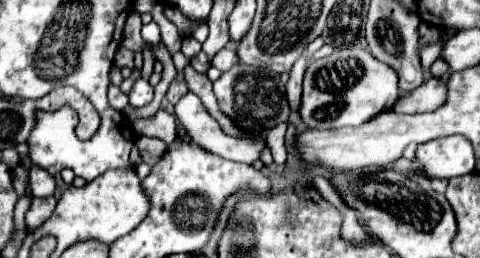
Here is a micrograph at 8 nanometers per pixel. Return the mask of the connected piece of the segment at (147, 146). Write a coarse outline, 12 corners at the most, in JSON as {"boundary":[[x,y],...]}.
{"boundary":[[137,138],[143,162],[153,166],[167,150],[157,138]]}

